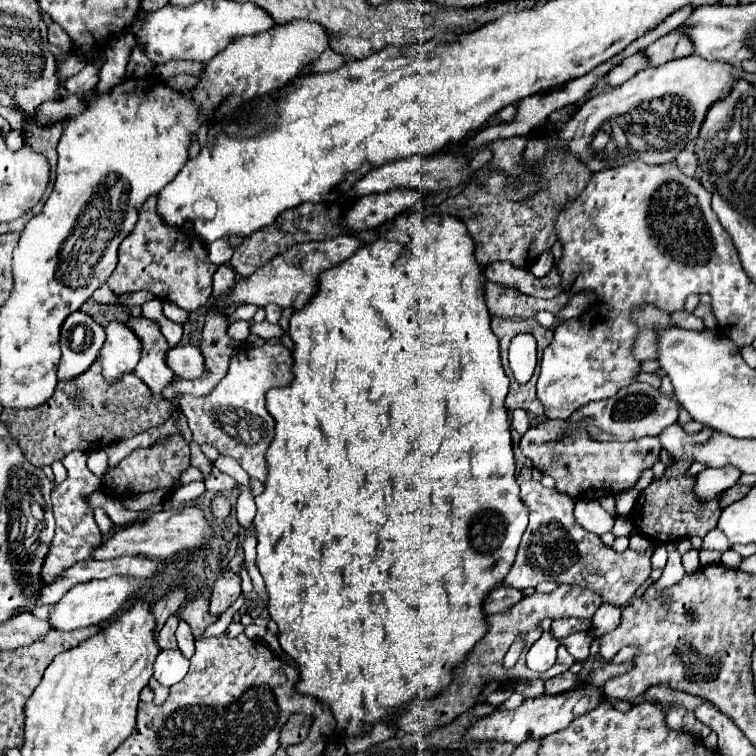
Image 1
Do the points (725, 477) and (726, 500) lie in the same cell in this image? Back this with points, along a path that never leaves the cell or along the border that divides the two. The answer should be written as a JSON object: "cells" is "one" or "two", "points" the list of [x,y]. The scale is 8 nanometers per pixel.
{"cells":"two","points":[[721,495],[722,492],[725,492],[726,490],[733,488],[738,483]]}

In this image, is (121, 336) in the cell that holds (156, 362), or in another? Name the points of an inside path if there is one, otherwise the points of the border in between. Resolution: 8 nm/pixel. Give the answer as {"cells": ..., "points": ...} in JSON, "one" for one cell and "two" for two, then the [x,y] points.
{"cells":"two","points":[[125,323],[142,342],[140,361],[134,373]]}

